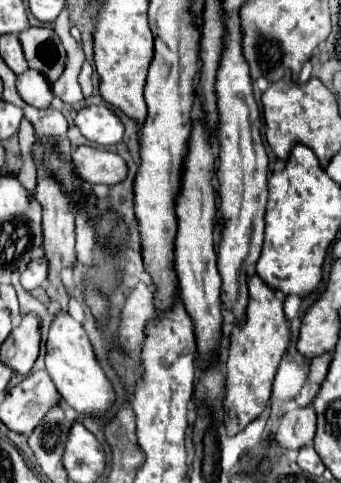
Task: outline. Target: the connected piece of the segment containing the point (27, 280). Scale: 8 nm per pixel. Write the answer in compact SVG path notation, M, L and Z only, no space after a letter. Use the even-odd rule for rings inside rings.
M37 258L27 264L27 268L21 274L21 286L25 290L35 290L47 280L47 260Z

